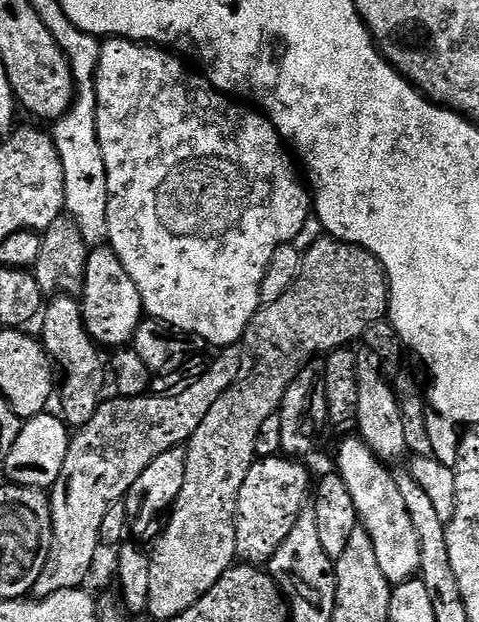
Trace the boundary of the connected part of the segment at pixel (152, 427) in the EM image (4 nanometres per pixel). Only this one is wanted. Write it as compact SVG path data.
M225 347L218 353L221 354L210 363L209 370L194 385L187 386L182 393L173 393L170 397L146 395L144 397L117 397L112 399L113 401L102 400L89 422L72 434L67 459L63 463L63 471L51 490L49 510L53 519L53 548L49 550L47 563L33 588L34 598L50 597L55 595L55 591L79 589L86 584L84 581L88 579L89 572L93 569L97 549L102 548L101 528L103 519L111 511L111 507L124 502L129 489L139 479L139 475L143 475L143 471L147 471L149 464L159 459L163 451L184 446L195 431L195 427L203 423L203 415L211 411L215 399L219 399L219 395L223 395L223 391L231 388L238 377L242 376L243 353L240 348Z

